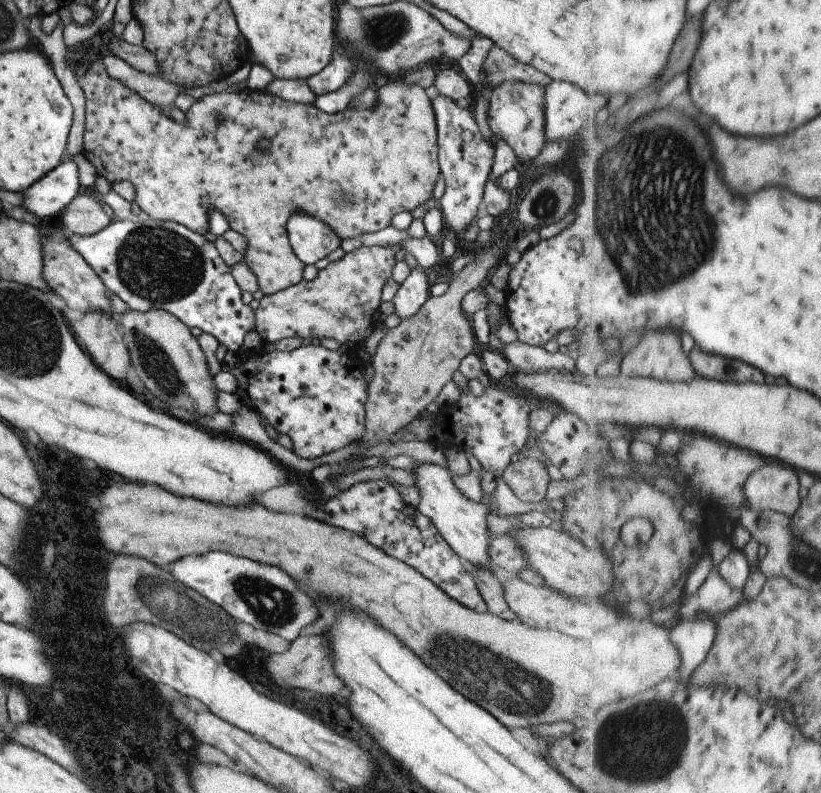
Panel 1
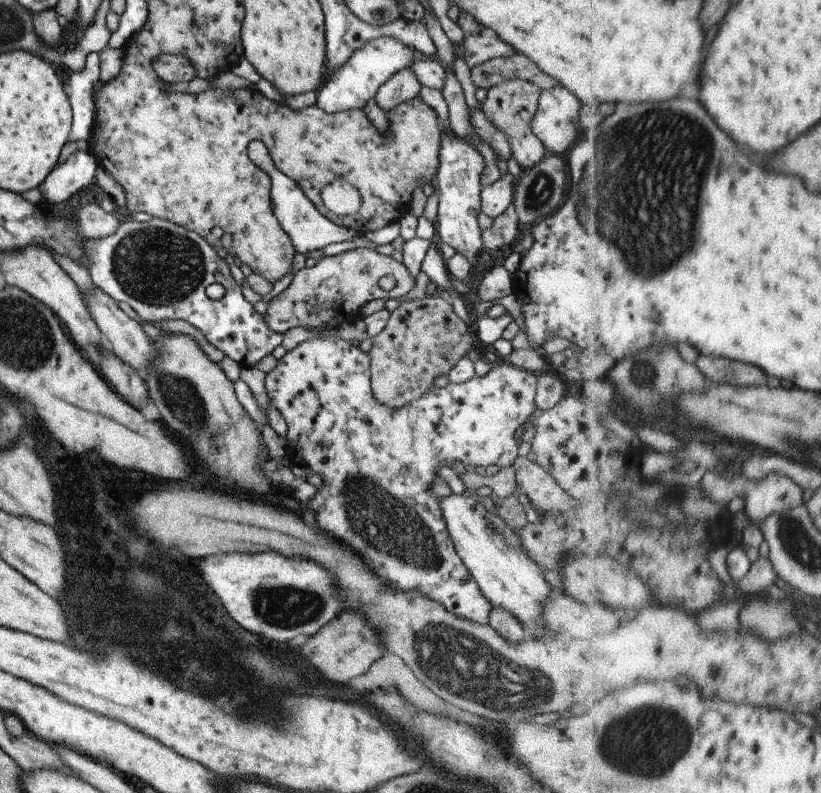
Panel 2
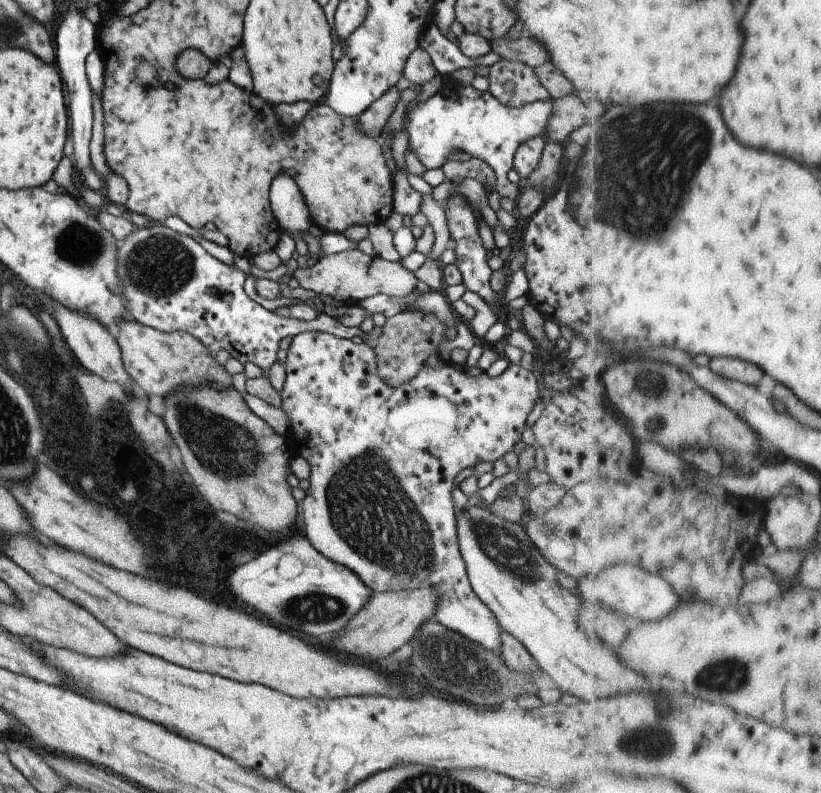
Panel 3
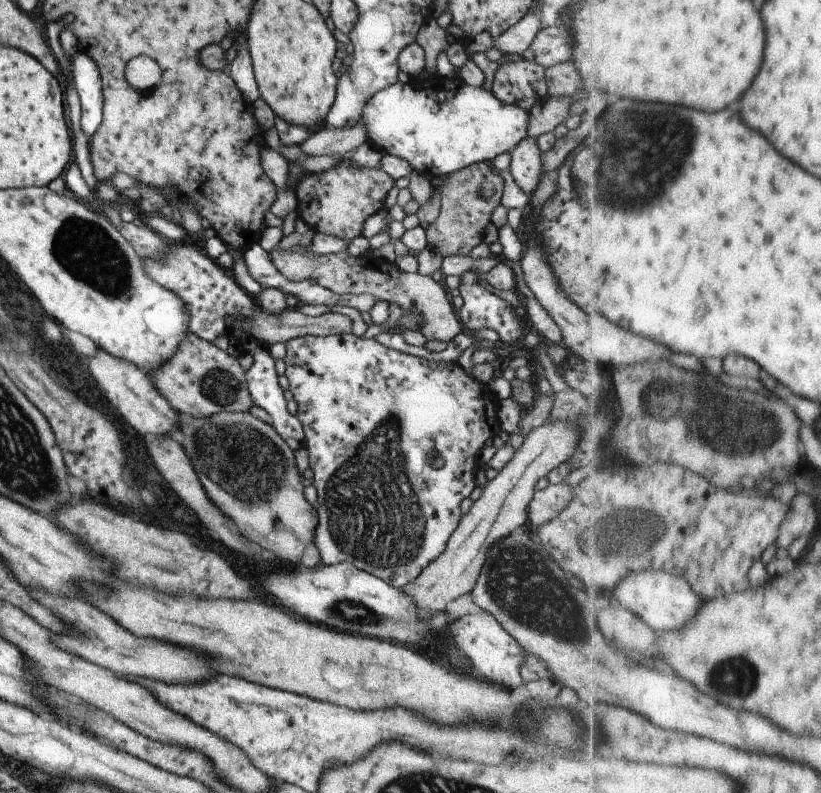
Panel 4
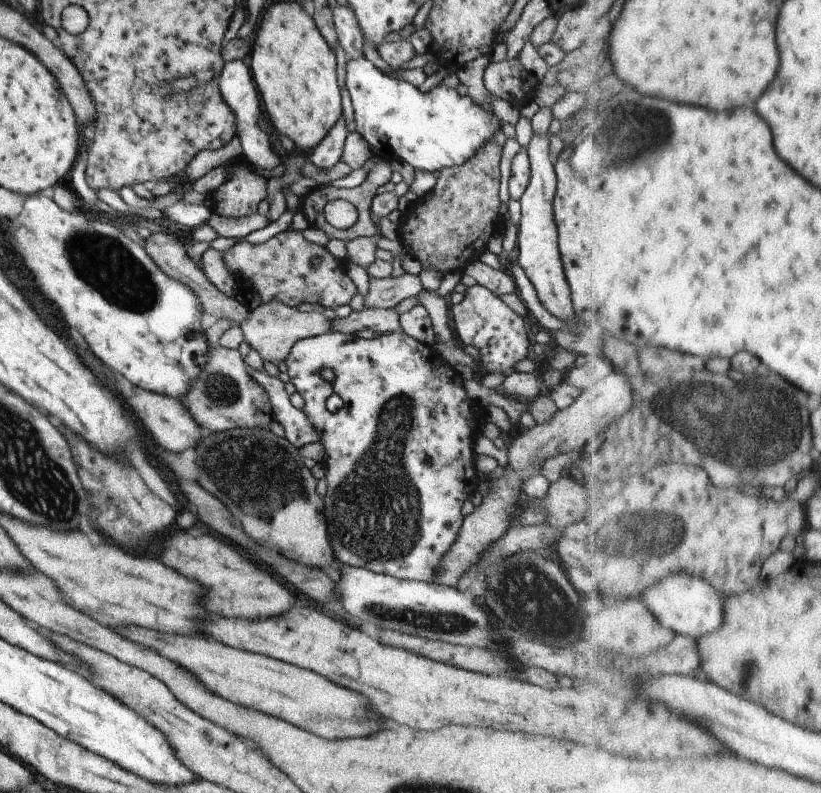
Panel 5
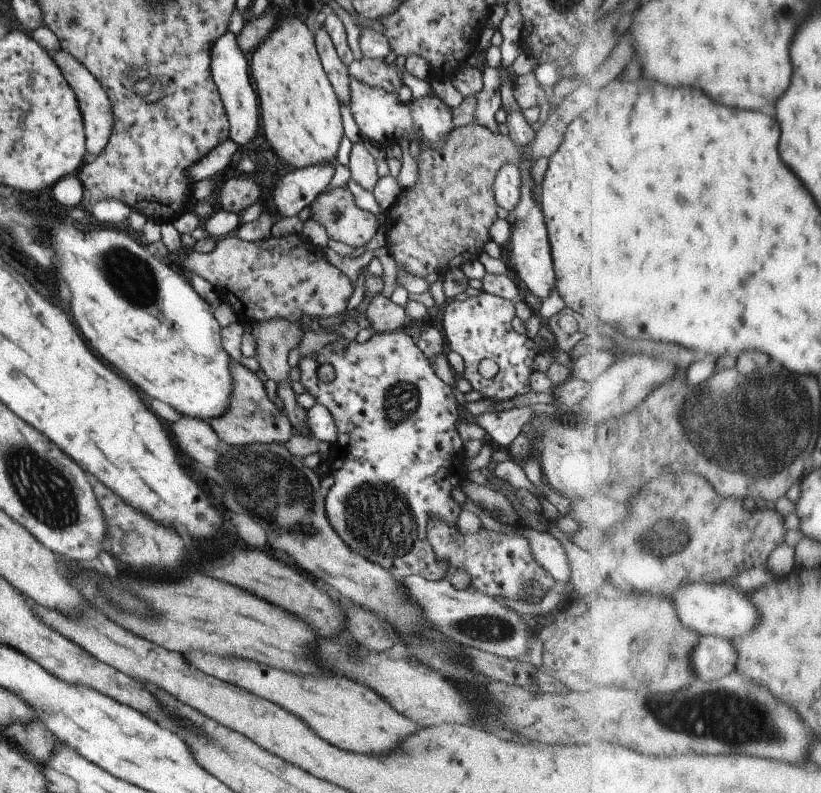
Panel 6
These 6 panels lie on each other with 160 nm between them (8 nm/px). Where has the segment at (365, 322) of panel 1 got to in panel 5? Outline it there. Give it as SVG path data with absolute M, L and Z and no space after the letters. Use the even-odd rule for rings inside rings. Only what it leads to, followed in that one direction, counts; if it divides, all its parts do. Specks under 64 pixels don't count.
M282 231L257 245L241 239L222 254L236 278L239 293L256 291L257 302L276 299L291 307L335 310L337 306L348 304L357 293L356 285L344 273L343 261L334 257L326 247L306 241L301 232ZM314 256L320 258L320 264L312 270ZM423 288L416 298L431 316L435 339L440 343L450 343L454 339L454 332L450 328L450 309L444 297L437 291Z

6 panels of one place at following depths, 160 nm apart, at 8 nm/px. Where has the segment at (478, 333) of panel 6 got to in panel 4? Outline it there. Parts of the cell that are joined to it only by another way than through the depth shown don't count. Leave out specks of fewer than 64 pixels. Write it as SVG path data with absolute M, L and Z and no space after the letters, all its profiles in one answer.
M470 270L461 276L459 285L463 306L457 310L459 320L468 330L495 330L502 342L520 339L522 328L512 305L490 292L479 281L479 274Z

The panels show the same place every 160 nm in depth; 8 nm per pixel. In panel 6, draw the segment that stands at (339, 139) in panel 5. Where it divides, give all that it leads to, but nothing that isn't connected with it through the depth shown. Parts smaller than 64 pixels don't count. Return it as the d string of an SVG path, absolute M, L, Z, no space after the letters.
M326 162L326 164L308 166L278 179L272 188L274 202L280 214L284 217L296 216L306 206L311 206L330 184L336 164Z

